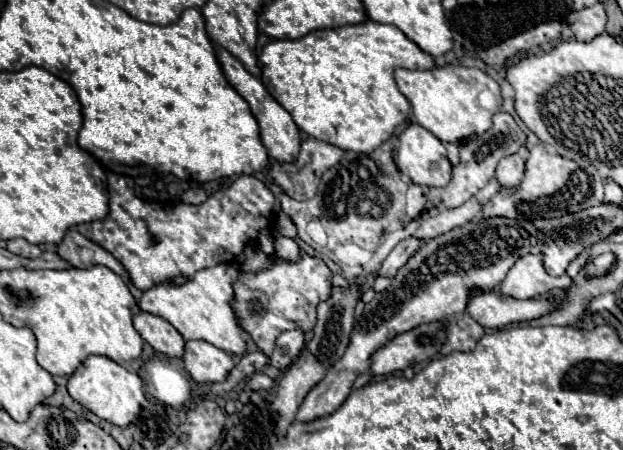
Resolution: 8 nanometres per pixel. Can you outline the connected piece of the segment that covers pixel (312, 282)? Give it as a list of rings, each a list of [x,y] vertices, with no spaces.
[[[302,251],[300,263],[286,263],[278,257],[270,257],[272,267],[258,273],[242,273],[234,285],[234,311],[240,317],[244,329],[250,333],[254,343],[266,353],[272,355],[276,339],[282,331],[300,329],[308,333],[316,325],[316,307],[320,301],[326,301],[332,291],[332,271],[328,265],[310,257]]]

